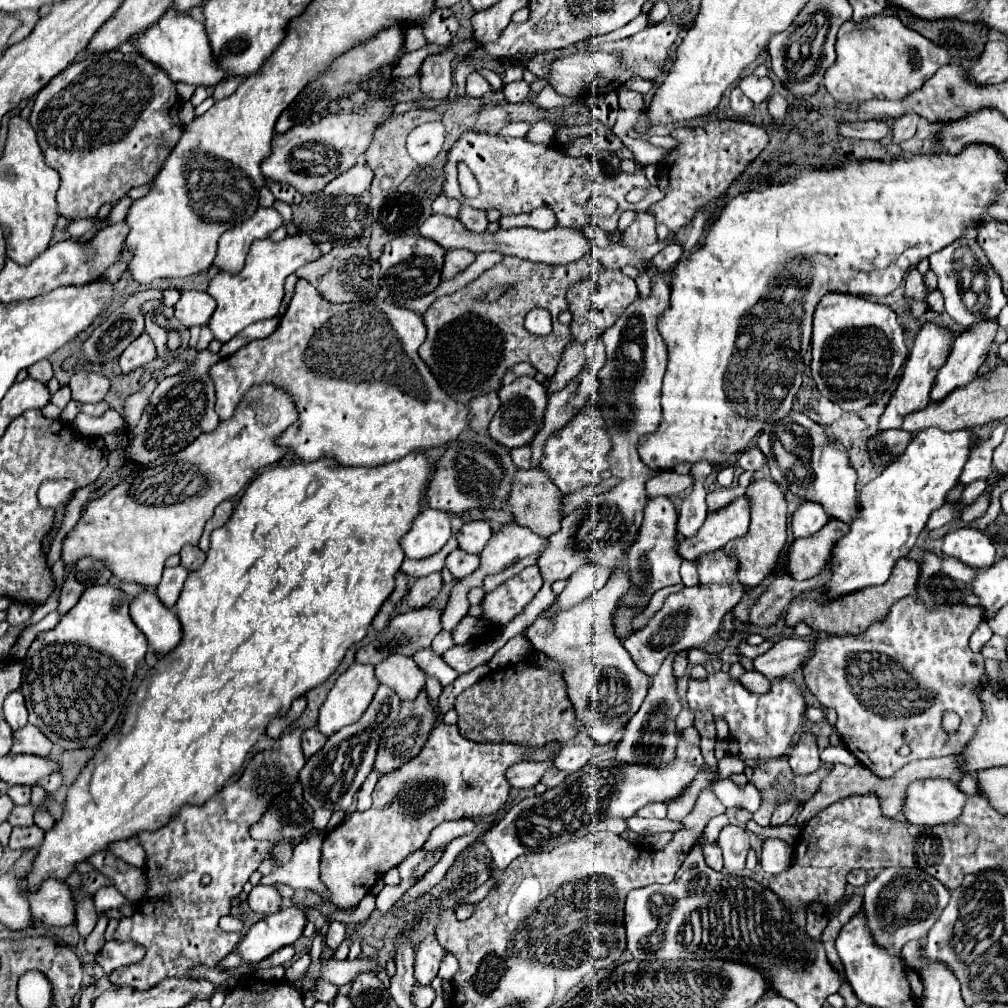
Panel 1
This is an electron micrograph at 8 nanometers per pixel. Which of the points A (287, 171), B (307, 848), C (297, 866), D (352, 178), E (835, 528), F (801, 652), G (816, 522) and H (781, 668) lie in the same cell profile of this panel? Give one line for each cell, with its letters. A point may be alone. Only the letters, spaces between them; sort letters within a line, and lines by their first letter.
A
B C
D
E
F H
G

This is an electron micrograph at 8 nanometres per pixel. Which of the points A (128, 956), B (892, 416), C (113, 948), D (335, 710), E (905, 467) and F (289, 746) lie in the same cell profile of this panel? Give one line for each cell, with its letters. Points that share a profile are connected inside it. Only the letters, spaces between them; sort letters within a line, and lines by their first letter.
A C
B
D
E
F

